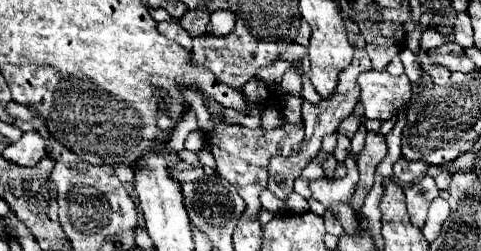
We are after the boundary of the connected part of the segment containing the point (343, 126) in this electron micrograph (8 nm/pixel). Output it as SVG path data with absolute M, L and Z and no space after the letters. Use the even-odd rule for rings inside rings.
M359 106L359 112L355 110L351 116L347 116L341 124L339 124L339 134L345 134L347 138L353 138L353 134L357 132L357 128L359 128L359 118L361 118L361 114L363 114L363 106Z

